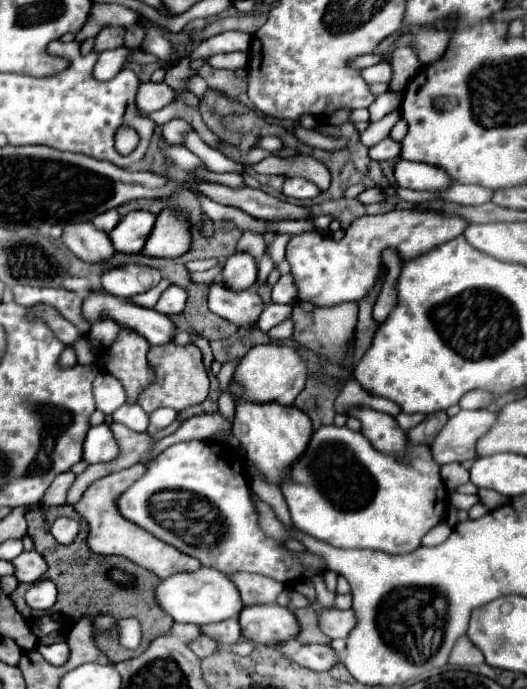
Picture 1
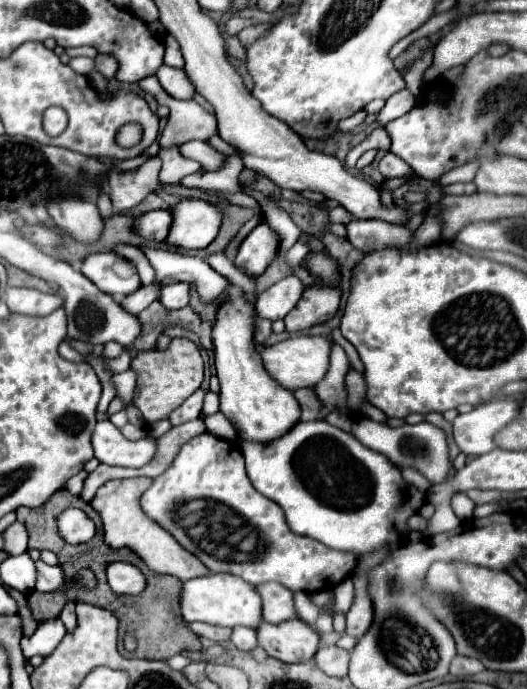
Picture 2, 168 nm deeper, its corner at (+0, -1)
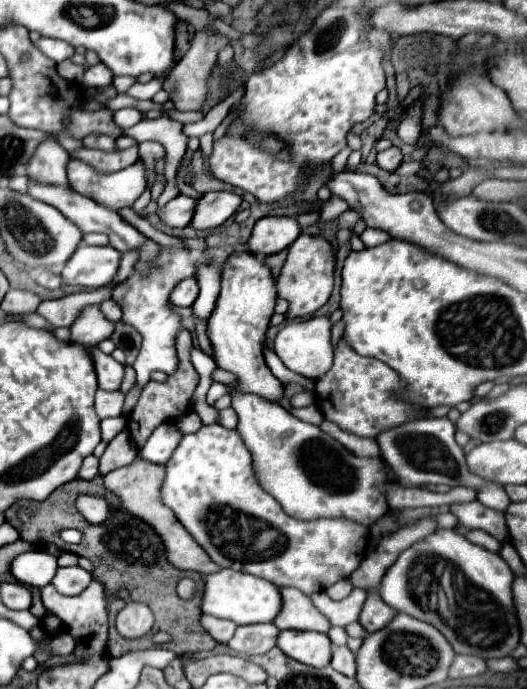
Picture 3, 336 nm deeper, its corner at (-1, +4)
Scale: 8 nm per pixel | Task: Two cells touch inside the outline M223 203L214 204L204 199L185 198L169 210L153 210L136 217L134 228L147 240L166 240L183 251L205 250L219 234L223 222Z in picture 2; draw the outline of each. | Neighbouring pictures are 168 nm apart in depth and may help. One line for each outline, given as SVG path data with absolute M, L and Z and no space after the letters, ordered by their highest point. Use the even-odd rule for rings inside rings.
M204 199L180 201L170 208L174 220L166 241L185 252L205 250L219 234L223 222L222 207L223 203L214 204Z
M153 210L136 217L134 228L147 240L164 241L168 237L174 215L169 210Z

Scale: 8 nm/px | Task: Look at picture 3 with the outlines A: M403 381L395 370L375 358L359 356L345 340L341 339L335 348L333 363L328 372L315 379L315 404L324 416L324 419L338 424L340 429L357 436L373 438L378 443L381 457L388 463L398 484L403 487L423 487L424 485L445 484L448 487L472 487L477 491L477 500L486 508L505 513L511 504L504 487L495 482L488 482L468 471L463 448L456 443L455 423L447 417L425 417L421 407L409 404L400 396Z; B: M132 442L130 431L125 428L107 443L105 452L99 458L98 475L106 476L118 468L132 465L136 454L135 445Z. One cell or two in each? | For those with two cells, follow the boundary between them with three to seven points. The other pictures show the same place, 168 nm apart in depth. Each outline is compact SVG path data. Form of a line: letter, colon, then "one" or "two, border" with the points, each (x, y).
A: two, border (423, 415), (386, 428), (375, 439)
B: one

